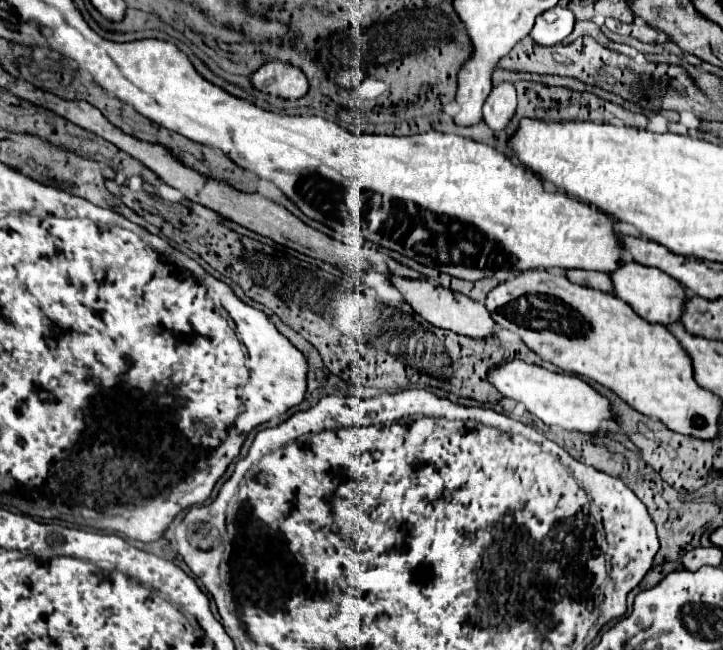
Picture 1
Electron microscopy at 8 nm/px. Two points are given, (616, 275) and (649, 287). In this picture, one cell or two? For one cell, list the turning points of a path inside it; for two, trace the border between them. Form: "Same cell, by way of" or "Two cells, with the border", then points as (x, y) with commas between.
Same cell, by way of (633, 277)

